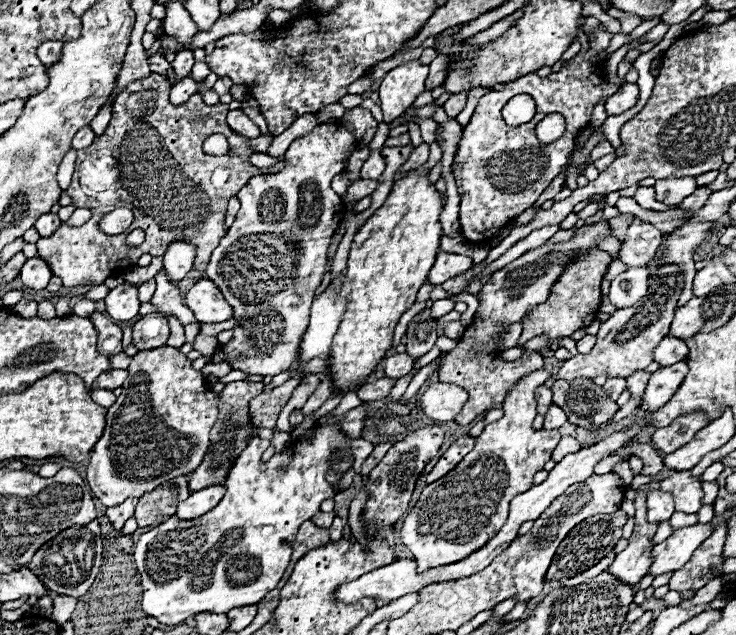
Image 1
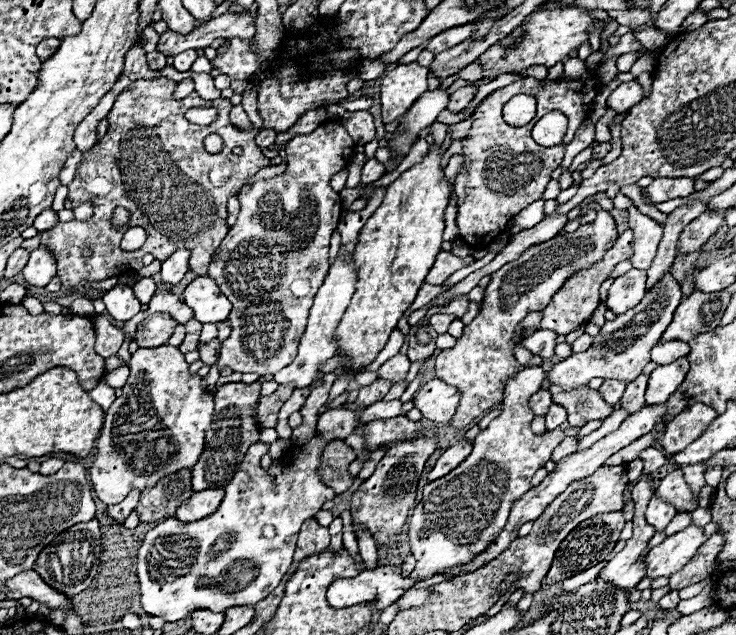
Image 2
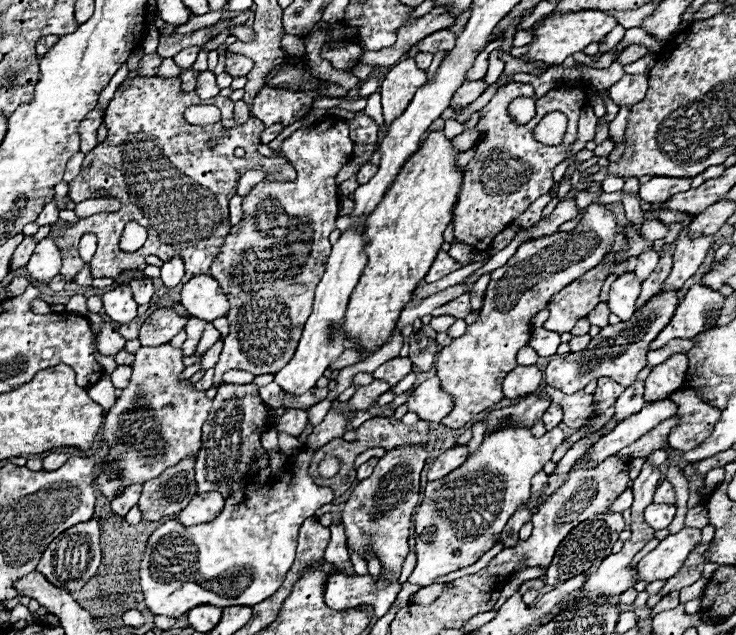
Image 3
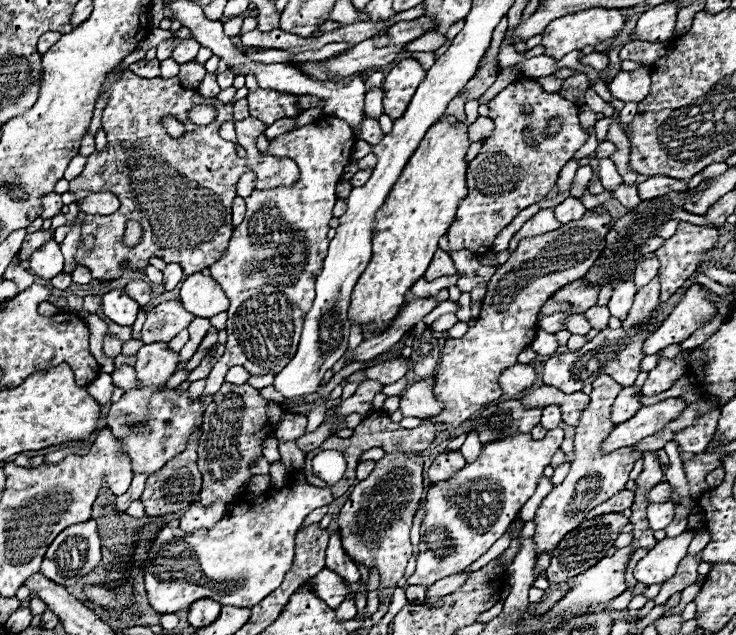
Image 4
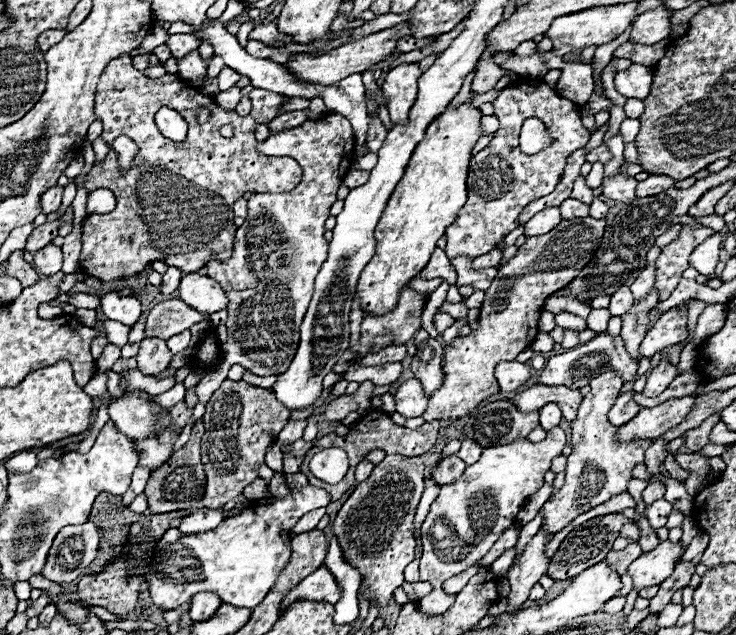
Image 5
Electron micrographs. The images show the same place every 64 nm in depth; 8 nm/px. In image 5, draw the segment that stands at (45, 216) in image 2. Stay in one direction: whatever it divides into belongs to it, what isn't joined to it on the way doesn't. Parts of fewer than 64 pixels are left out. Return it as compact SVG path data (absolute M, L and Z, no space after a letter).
M54 186L54 188L50 188L46 194L42 194L42 212L44 212L44 214L52 214L52 212L56 212L56 210L60 208L62 192L64 192L64 188Z

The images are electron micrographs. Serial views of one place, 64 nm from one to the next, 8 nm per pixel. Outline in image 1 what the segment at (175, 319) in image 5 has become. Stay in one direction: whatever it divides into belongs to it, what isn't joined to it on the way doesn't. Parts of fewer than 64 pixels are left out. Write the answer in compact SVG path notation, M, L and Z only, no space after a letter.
M148 314L142 316L134 326L132 326L132 344L138 350L154 350L166 344L170 336L168 330L168 320L162 314Z

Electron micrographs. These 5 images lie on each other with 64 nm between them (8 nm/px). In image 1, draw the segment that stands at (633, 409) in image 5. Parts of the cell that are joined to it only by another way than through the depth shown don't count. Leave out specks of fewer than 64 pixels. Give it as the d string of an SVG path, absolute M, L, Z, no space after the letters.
M640 370L640 372L634 372L630 378L626 378L626 380L628 380L630 394L632 394L632 396L640 396L640 398L642 398L642 392L644 392L644 388L646 388L646 384L648 384L650 376L652 376L650 372Z

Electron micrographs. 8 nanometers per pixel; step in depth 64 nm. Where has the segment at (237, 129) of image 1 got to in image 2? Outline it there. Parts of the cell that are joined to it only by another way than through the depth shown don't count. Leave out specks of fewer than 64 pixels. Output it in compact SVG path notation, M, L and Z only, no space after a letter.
M238 104L238 106L232 108L232 112L230 112L230 122L232 122L236 128L242 128L242 130L250 130L250 128L252 128L248 114L242 110L242 104Z

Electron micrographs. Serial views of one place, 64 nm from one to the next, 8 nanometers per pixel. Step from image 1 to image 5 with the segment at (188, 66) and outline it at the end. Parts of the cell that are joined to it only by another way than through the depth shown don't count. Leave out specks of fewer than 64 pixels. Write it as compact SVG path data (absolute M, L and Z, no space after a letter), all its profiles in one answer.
M172 34L166 44L172 50L172 56L174 58L184 58L190 52L196 52L198 50L200 40L194 34Z

